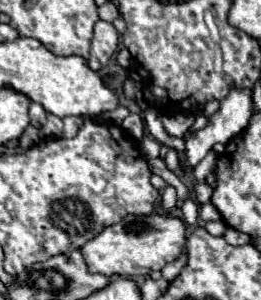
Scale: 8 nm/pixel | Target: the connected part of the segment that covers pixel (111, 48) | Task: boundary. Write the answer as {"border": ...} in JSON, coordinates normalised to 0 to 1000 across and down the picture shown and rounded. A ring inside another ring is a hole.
{"border":[[[372,70],[364,77],[364,117],[349,137],[341,223],[356,237],[387,237],[418,210],[418,197],[448,177],[448,157],[456,157],[456,117],[448,117],[433,77]]]}

